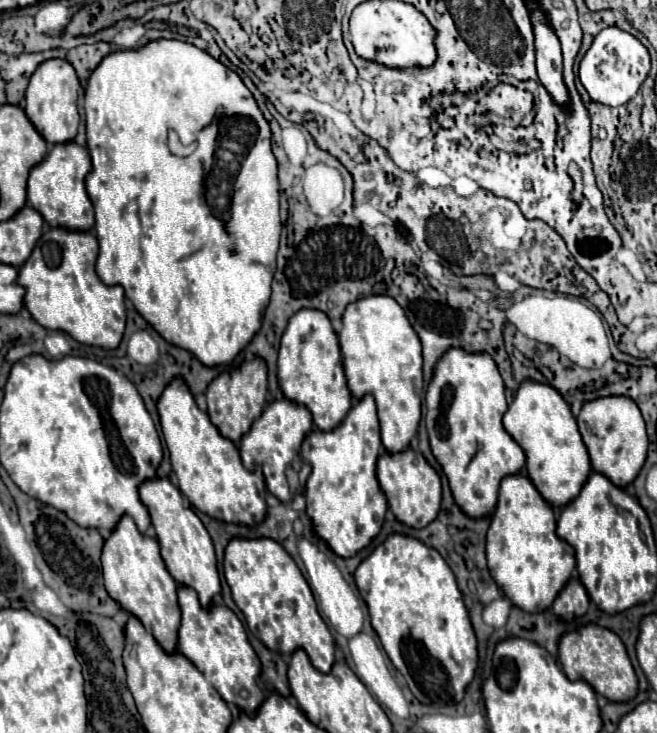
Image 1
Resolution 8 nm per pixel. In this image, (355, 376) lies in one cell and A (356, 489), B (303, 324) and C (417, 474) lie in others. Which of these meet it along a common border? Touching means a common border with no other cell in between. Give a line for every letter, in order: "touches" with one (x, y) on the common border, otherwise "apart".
A: touches (377, 415)
B: touches (343, 369)
C: touches (395, 450)

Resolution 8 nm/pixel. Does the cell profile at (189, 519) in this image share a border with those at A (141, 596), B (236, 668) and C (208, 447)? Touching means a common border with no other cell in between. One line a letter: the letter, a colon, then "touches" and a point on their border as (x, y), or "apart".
A: touches (163, 559)
B: touches (197, 595)
C: touches (180, 490)

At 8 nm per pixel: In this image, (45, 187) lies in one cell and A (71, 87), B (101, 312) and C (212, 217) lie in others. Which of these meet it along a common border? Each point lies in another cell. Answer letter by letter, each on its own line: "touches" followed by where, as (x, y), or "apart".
A: touches (61, 142)
B: touches (69, 228)
C: touches (86, 188)

